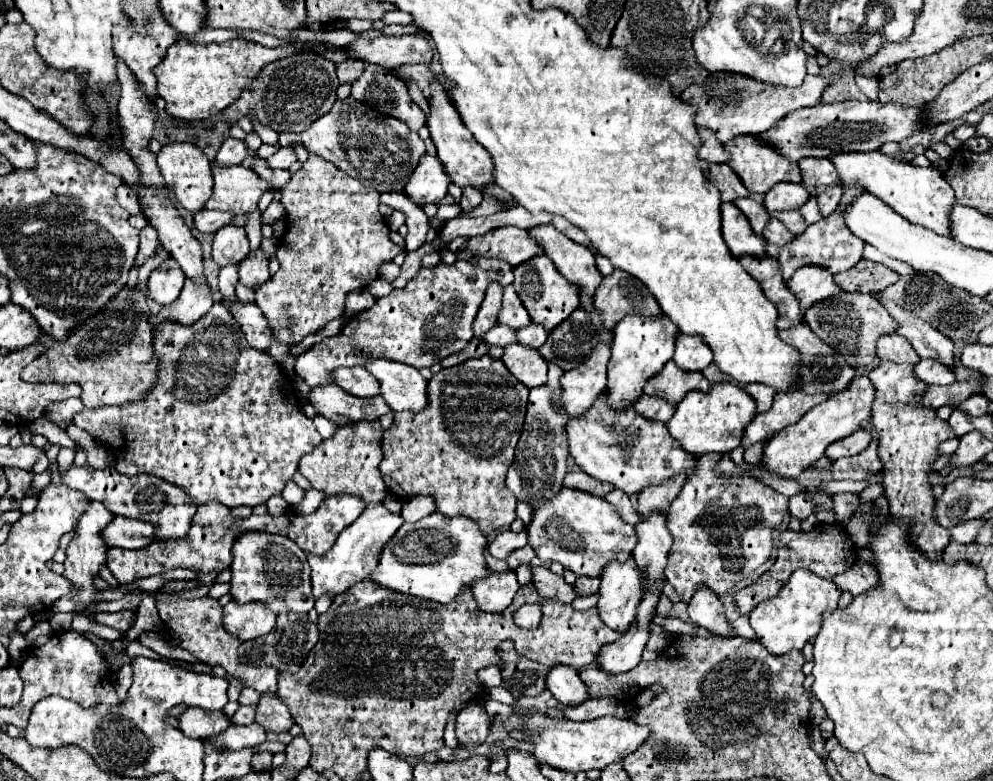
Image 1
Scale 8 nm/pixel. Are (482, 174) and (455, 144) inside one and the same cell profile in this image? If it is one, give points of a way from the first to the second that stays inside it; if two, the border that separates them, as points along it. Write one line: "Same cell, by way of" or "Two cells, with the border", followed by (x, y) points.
Same cell, by way of (467, 161)

